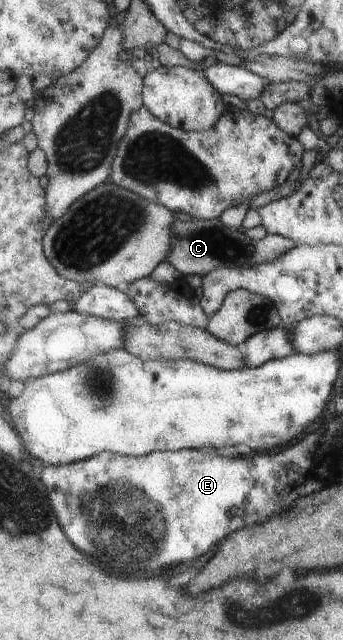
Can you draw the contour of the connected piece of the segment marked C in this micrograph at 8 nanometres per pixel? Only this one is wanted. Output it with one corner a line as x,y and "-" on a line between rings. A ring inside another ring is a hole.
219,218
175,220
171,225
170,244
165,261
182,276
199,274
200,277
207,275
212,268
222,266
238,268
238,266
254,266
260,262
272,262
278,256
284,255
284,252
297,247
294,241
279,235
267,234
262,240
250,240
243,236
243,230
226,228

